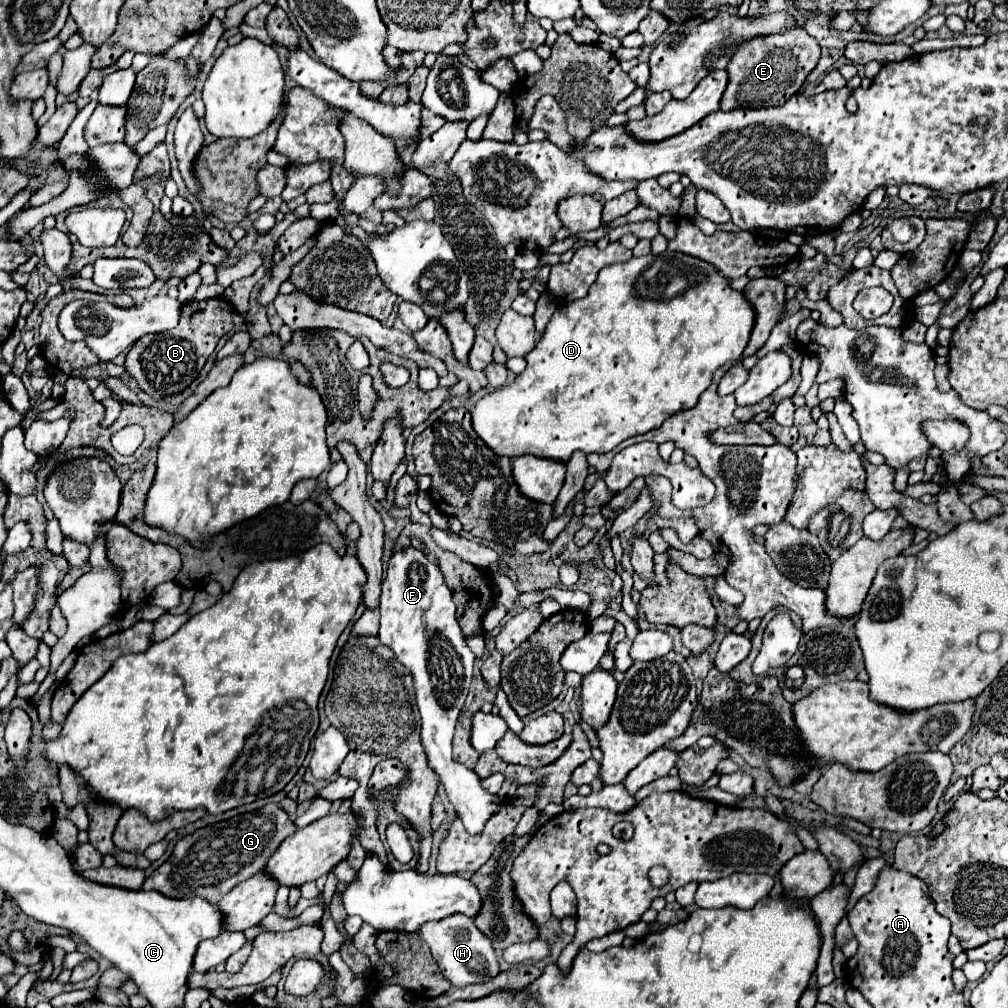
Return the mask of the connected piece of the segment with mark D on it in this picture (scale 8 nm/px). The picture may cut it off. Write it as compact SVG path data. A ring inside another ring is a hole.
M648 254L642 258L632 258L628 262L622 264L612 264L602 268L602 272L598 274L596 282L590 286L586 298L582 300L574 300L568 302L564 306L558 306L558 310L554 312L552 320L546 326L544 336L540 338L540 342L534 346L532 352L526 354L526 370L522 374L516 376L516 380L512 384L506 386L506 390L494 390L490 392L486 398L482 398L474 408L472 408L472 426L478 432L478 436L482 436L482 440L500 456L520 456L520 454L534 454L534 456L542 456L542 458L552 458L552 460L562 460L568 462L572 452L582 450L586 454L590 452L610 452L614 450L622 440L636 436L636 434L644 434L652 428L658 428L668 416L680 412L680 410L688 410L698 402L698 396L712 384L712 376L718 368L722 368L722 364L728 362L738 362L742 358L742 352L750 340L750 332L754 328L754 306L746 300L746 296L742 296L742 290L734 290L730 286L730 278L722 276L716 268L712 268L712 264L706 264L704 260L698 260L694 256L686 256L680 254L678 256L684 264L694 266L700 274L704 274L704 280L698 282L692 288L686 288L682 294L678 294L672 300L648 300L648 298L640 298L636 294L636 282L642 276L642 272L656 260L656 256Z

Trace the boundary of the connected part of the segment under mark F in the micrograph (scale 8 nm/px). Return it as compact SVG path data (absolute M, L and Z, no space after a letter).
M406 548L392 554L386 578L382 580L378 638L412 674L416 704L422 718L420 738L430 768L442 782L464 828L470 834L480 834L490 814L500 808L502 800L480 786L476 772L452 760L454 726L472 684L472 664L476 656L460 632L450 588L446 586L440 568L432 564L424 552Z

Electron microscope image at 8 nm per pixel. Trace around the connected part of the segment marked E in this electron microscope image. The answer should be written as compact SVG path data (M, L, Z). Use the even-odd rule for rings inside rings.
M802 28L744 42L728 64L730 84L722 96L720 110L728 112L734 108L782 106L788 98L792 98L800 90L802 82L816 68L818 60L820 60L820 46Z

